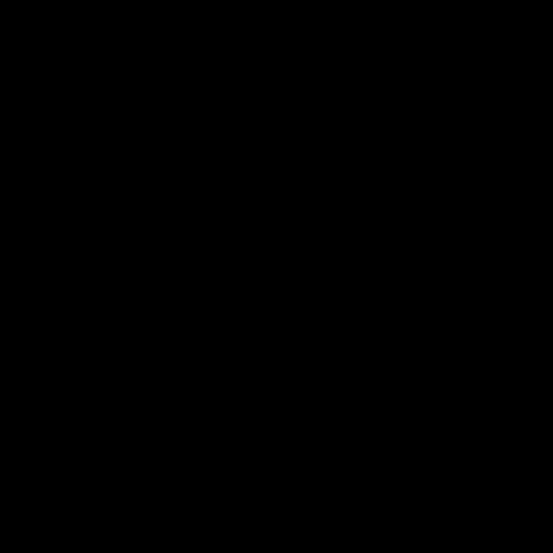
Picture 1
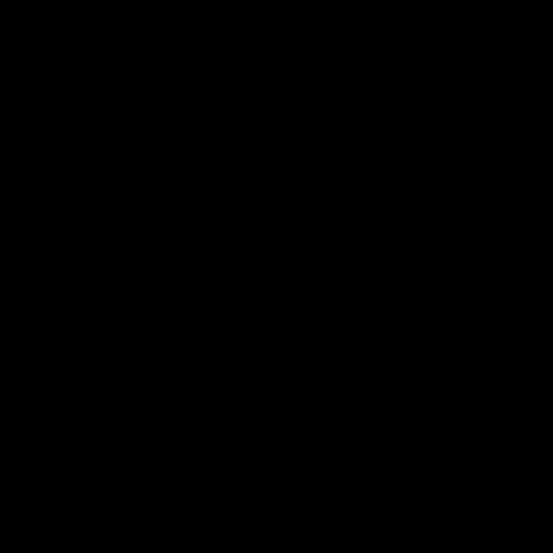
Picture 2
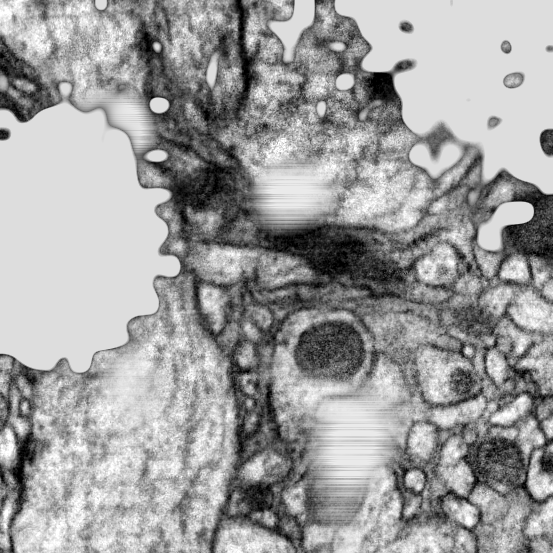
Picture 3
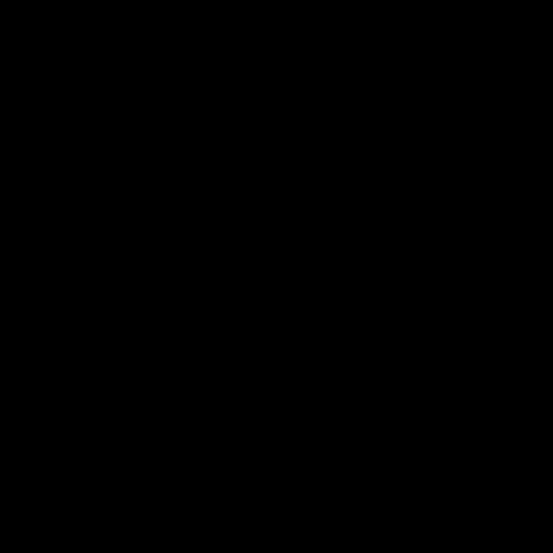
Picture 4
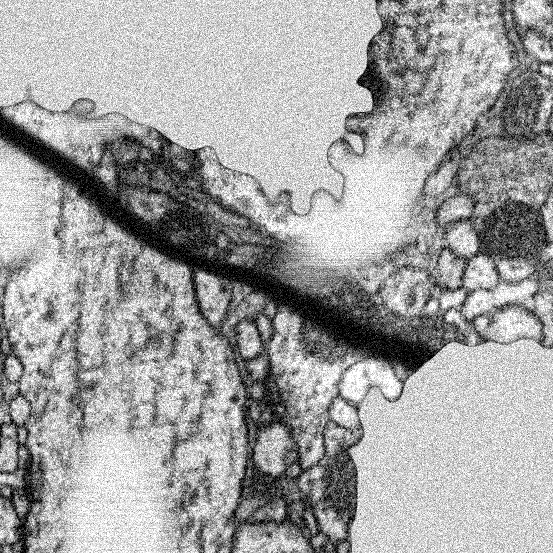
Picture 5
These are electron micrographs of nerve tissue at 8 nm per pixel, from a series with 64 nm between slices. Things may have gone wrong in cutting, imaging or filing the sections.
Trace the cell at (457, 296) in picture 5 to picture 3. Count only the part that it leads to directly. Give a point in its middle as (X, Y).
(466, 285)

